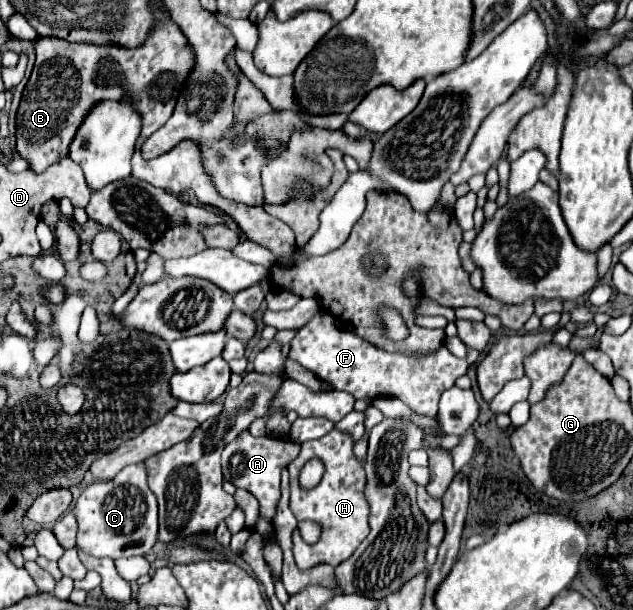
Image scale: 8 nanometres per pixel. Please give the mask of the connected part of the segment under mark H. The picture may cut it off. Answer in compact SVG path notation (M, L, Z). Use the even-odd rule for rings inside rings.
M333 429L321 439L315 441L305 441L301 445L299 457L289 465L289 475L291 475L291 511L297 521L317 521L323 527L323 535L319 543L307 545L301 539L299 529L293 531L293 553L295 553L295 563L299 569L309 569L321 561L329 565L339 565L341 561L349 559L357 545L369 535L369 523L367 523L367 501L363 497L363 487L365 487L365 471L363 463L359 463L353 457L353 439L347 433L341 433ZM313 457L319 457L325 463L325 475L321 483L311 489L303 491L297 483L299 469Z

